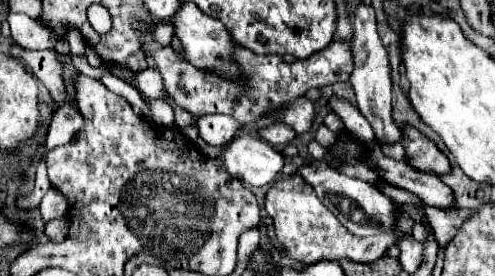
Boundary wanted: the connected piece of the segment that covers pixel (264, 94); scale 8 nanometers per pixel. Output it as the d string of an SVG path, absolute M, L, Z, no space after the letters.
M148 29L144 31L142 43L144 43L144 53L148 53L156 61L164 85L170 97L176 101L176 105L180 105L182 109L186 109L196 117L210 115L210 113L224 113L234 117L242 125L256 125L260 119L266 117L266 113L280 109L286 101L304 97L308 89L320 89L330 83L348 81L352 73L352 49L348 41L332 41L326 49L314 53L308 59L294 61L290 65L284 63L280 55L256 55L244 47L236 47L234 61L242 67L244 77L248 77L244 81L228 81L220 75L200 71L194 65L180 61L174 49L158 45Z

